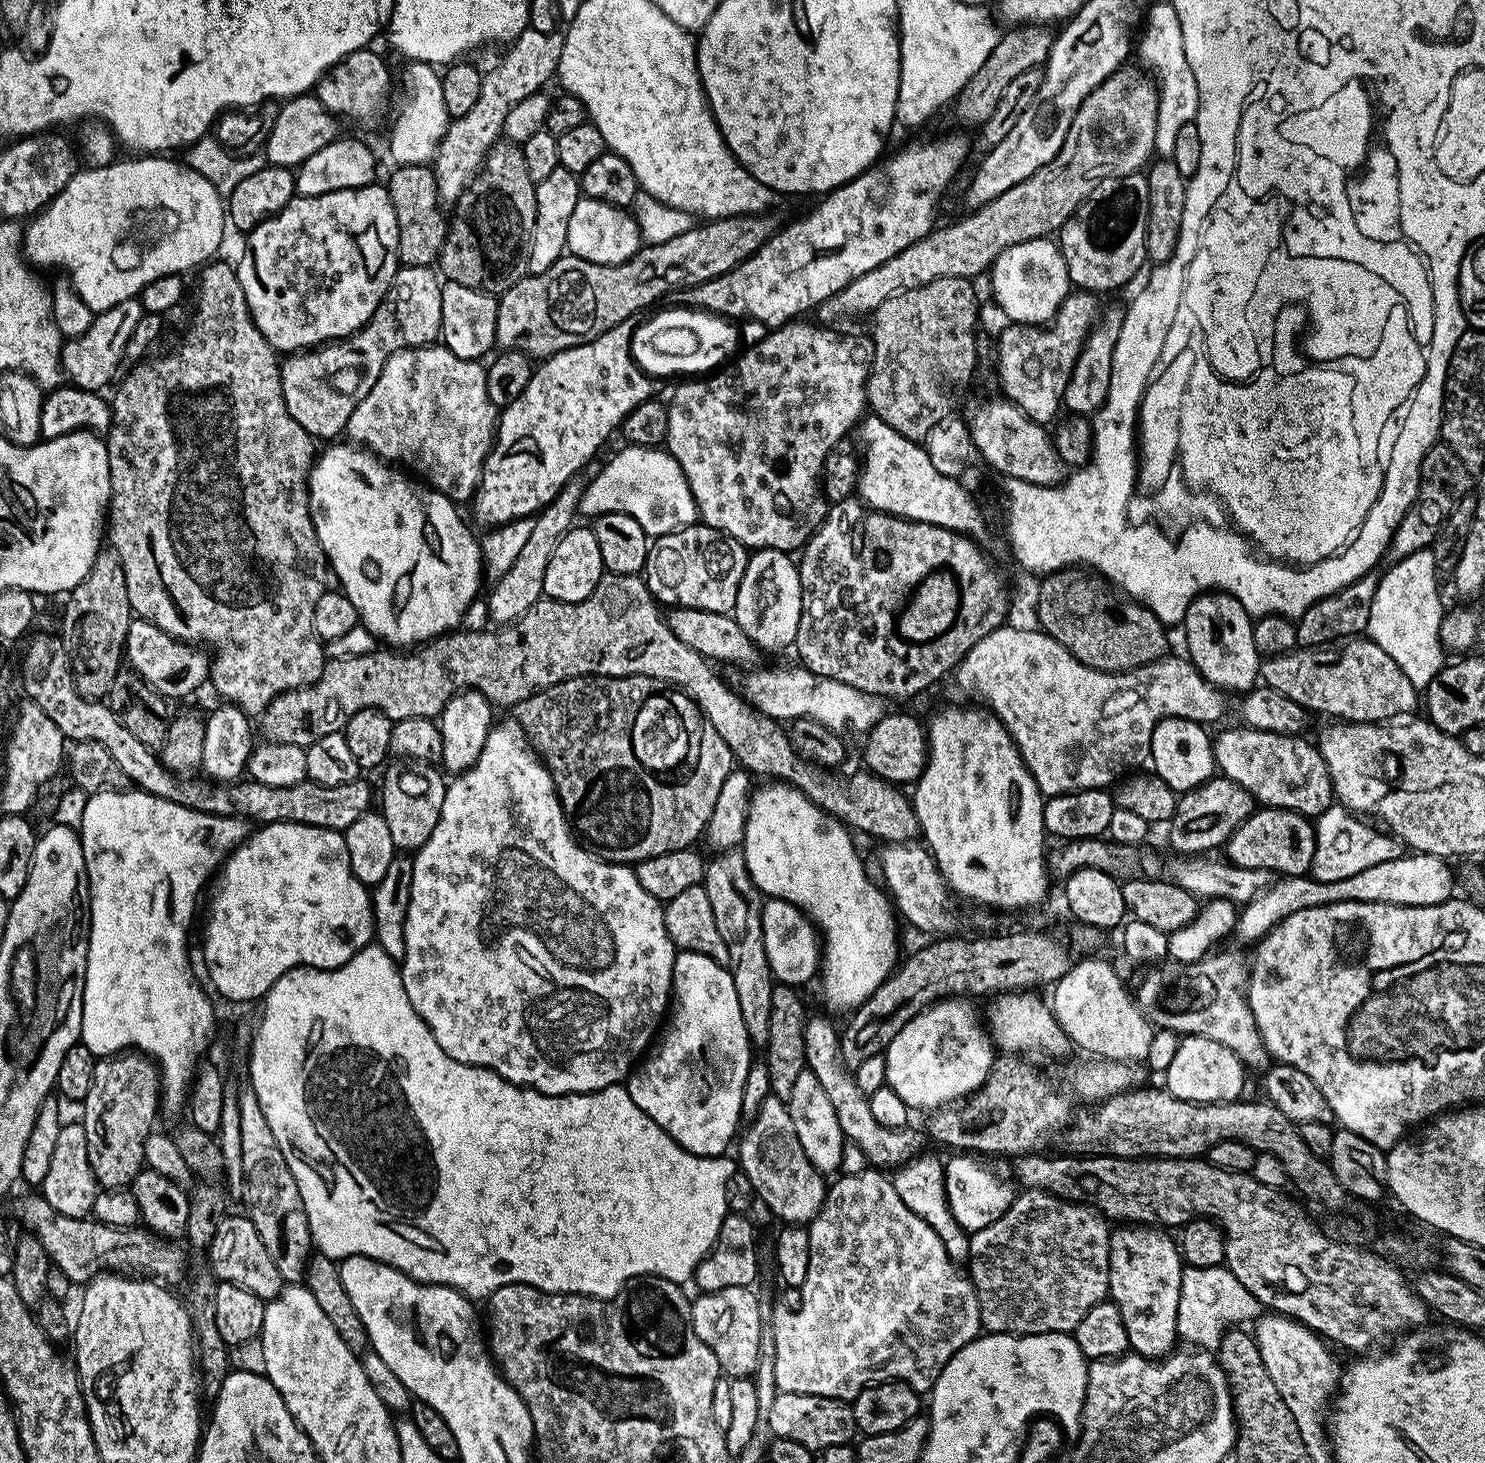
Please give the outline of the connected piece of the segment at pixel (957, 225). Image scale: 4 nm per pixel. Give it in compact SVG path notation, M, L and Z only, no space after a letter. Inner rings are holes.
M1127 70L1110 74L1110 78L1103 80L1088 95L1086 102L1078 106L1070 122L1070 130L1066 130L1066 142L1062 142L1062 150L1058 150L1058 154L1053 160L1046 162L1046 166L1042 166L1030 178L1018 182L1018 186L1010 186L1010 190L998 194L998 198L994 198L989 204L969 211L965 220L956 220L945 228L937 227L918 242L906 246L902 254L894 254L894 258L882 262L882 266L862 274L857 280L847 284L841 292L822 301L815 309L815 319L821 325L832 326L835 325L835 320L848 320L851 316L867 317L875 312L878 306L882 306L886 298L894 298L906 290L926 286L926 282L934 282L938 278L977 278L976 276L982 275L983 272L985 275L998 258L998 254L1002 254L1010 246L1027 240L1043 240L1059 233L1077 208L1100 187L1123 176L1129 176L1132 172L1141 171L1153 159L1156 147L1156 111L1160 105L1160 97L1155 83L1147 75L1144 76Z

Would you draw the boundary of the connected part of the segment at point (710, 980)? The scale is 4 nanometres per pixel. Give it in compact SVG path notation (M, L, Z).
M677 951L676 961L672 967L672 996L674 999L670 1004L670 1019L667 1021L667 1024L669 1023L668 1033L665 1034L664 1041L660 1044L660 1049L657 1050L656 1056L649 1055L647 1059L627 1077L626 1087L630 1098L634 1098L638 1110L642 1110L666 1135L670 1138L674 1138L674 1142L681 1144L688 1152L693 1152L696 1156L723 1156L729 1151L727 1149L728 1143L730 1143L732 1139L732 1143L737 1139L738 1129L742 1124L740 1119L742 1092L743 1087L746 1085L748 1068L751 1067L754 1061L754 1055L752 1055L754 1048L746 1034L746 1026L742 1022L742 1009L738 1006L738 990L734 990L734 978L732 977L731 971L729 971L725 965L714 962L714 958L710 958L706 954Z

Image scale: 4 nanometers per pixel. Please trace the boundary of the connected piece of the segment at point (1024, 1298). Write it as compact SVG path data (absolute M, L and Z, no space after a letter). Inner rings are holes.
M1021 1191L998 1222L990 1222L990 1226L971 1233L968 1242L966 1268L980 1303L981 1325L989 1333L1013 1336L1075 1333L1078 1322L1108 1296L1109 1235L1109 1221L1095 1208L1051 1196L1049 1192Z

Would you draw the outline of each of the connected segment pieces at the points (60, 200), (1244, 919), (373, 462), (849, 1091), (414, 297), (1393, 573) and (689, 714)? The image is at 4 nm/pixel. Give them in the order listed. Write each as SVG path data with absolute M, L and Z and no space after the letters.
M144 154L139 158L128 159L132 160L122 160L120 158L115 163L102 166L101 168L91 168L88 166L77 172L76 177L52 199L51 204L31 221L31 224L33 223L32 226L23 231L23 253L29 265L35 266L37 269L68 268L69 273L67 272L67 275L70 277L73 286L76 287L76 293L86 302L86 306L90 306L90 310L94 314L110 310L112 306L118 306L118 302L126 302L127 300L139 297L141 290L150 282L154 282L154 278L162 278L166 274L184 274L187 273L187 268L197 267L196 269L199 269L201 265L215 257L212 255L219 250L220 243L224 240L226 204L218 190L215 189L215 186L204 178L202 174L196 173L194 169L188 167L186 163L181 162L179 159L178 161L164 160L168 158L160 154Z
M1411 853L1401 855L1390 862L1382 862L1350 878L1335 882L1322 882L1311 876L1289 876L1275 879L1273 884L1261 889L1237 913L1233 937L1240 943L1250 944L1263 939L1281 920L1318 905L1332 905L1334 902L1378 902L1390 905L1432 906L1444 904L1453 897L1454 876L1443 857Z
M343 442L344 444L336 444L333 443L331 446L333 448L328 448L319 453L318 459L312 465L312 474L308 477L308 501L310 503L310 507L312 509L312 521L314 522L314 526L316 527L316 537L318 538L318 542L322 546L322 550L326 554L326 558L328 559L328 566L333 577L336 576L340 579L340 584L338 584L339 591L344 592L346 594L346 598L350 598L350 602L354 602L354 610L358 610L358 614L360 615L360 624L366 629L370 630L370 634L376 637L377 641L386 643L385 645L391 646L396 650L412 650L417 646L428 643L429 640L445 635L453 630L459 629L461 627L460 624L464 620L464 615L468 612L468 607L471 606L472 603L476 600L476 595L480 592L480 580L482 582L482 557L481 557L481 541L478 539L478 536L471 532L470 529L464 525L464 520L460 517L460 512L457 505L449 498L446 494L442 494L436 488L430 487L428 483L421 482L419 479L413 478L407 471L401 470L396 466L389 466L385 461L381 460L379 456L374 455L373 452L368 451L367 448L361 448L351 442Z
M816 1016L804 1025L806 1038L806 1058L804 1059L807 1071L818 1078L822 1090L826 1090L826 1098L830 1098L830 1106L834 1106L834 1114L838 1114L838 1126L842 1126L845 1141L856 1144L865 1155L867 1163L876 1170L895 1170L909 1160L915 1160L930 1144L929 1137L915 1126L907 1128L887 1128L870 1114L868 1097L858 1088L855 1075L844 1065L840 1057L840 1032L824 1016Z
M399 267L370 322L345 340L289 355L280 366L280 385L290 418L314 438L331 441L345 431L350 414L374 390L382 366L401 348L432 346L441 339L442 280L431 267Z
M1431 549L1415 551L1406 558L1395 561L1388 572L1381 575L1379 586L1375 590L1374 605L1371 606L1370 622L1367 635L1376 645L1381 646L1386 654L1394 658L1400 669L1417 690L1427 689L1433 678L1444 668L1446 650L1440 641L1441 622L1446 611L1438 592L1438 573Z
M575 676L569 680L563 680L558 682L554 686L550 686L546 690L542 690L538 694L534 694L530 698L526 698L522 702L518 702L514 706L514 719L517 724L522 726L522 730L528 735L529 741L532 746L532 751L543 760L544 765L547 766L548 772L552 776L552 781L556 787L556 793L560 798L560 805L564 808L564 815L568 817L568 823L575 835L579 837L581 841L591 851L595 852L601 860L609 860L612 864L627 864L629 866L635 866L640 860L646 858L654 858L658 854L670 854L674 850L682 850L683 848L691 848L703 837L705 828L708 827L710 818L714 814L714 808L718 806L718 794L722 791L722 782L726 782L726 778L734 770L734 757L730 746L726 746L726 742L722 742L722 738L718 734L718 730L714 730L714 726L710 726L710 722L700 712L700 708L695 704L685 692L680 691L678 688L671 687L661 682L661 680L655 680L654 678L646 678L645 676Z

